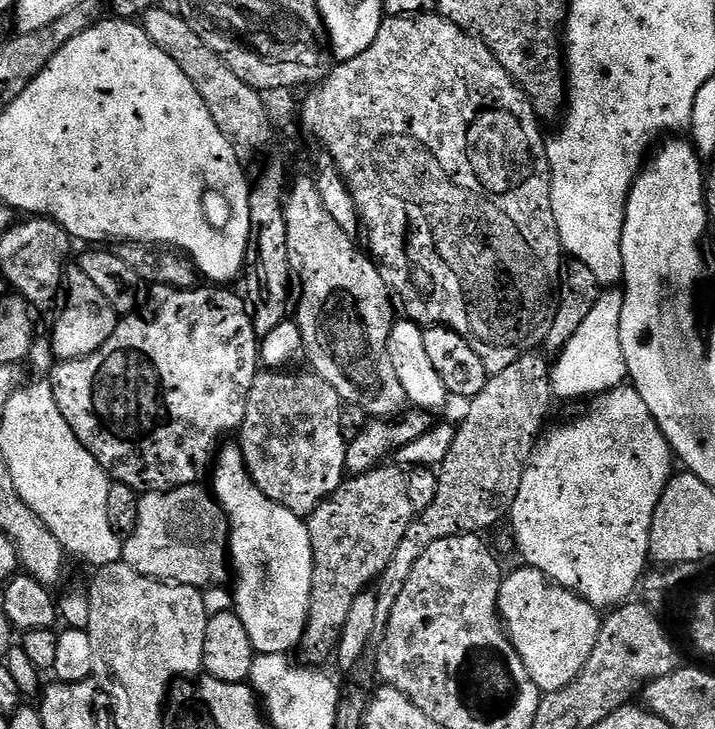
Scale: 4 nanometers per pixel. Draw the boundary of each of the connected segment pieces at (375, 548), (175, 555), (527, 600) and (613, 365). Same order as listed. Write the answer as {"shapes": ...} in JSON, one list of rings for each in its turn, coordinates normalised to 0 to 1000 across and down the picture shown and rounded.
{"shapes":[[[[527,639],[505,653],[488,652],[429,709],[436,770],[442,775],[436,783],[431,857],[417,890],[418,904],[427,912],[453,914],[459,904],[466,904],[495,820],[527,800],[579,715],[571,647],[559,639],[543,641]]],[[[262,664],[253,669],[236,669],[234,675],[203,675],[197,679],[193,694],[193,722],[187,722],[187,733],[173,741],[172,772],[180,774],[187,782],[193,782],[193,787],[213,796],[259,801],[281,809],[297,802],[313,804],[322,796],[320,728],[319,708],[290,668]]],[[[726,778],[719,781],[712,790],[709,786],[701,794],[697,815],[699,848],[736,919],[741,919],[741,930],[747,930],[747,941],[752,941],[761,952],[779,949],[808,931],[814,914],[820,914],[825,897],[831,897],[831,881],[836,881],[842,845],[825,826],[794,807],[786,805],[785,801],[775,800],[769,791],[754,785],[751,779]]],[[[846,396],[835,412],[831,425],[808,450],[775,497],[771,506],[771,532],[776,547],[797,549],[814,543],[835,543],[869,531],[878,521],[874,481],[869,469],[869,431],[873,427],[871,399]]]]}

